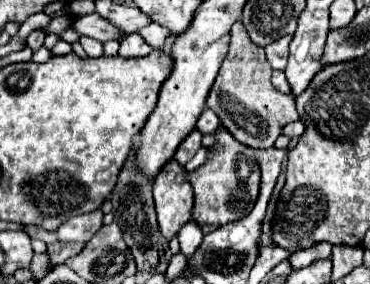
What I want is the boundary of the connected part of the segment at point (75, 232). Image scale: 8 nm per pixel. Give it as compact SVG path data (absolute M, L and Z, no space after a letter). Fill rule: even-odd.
M97 209L87 215L77 215L69 221L65 221L59 229L59 241L81 241L89 243L89 239L97 233L97 229L103 225L103 213Z

